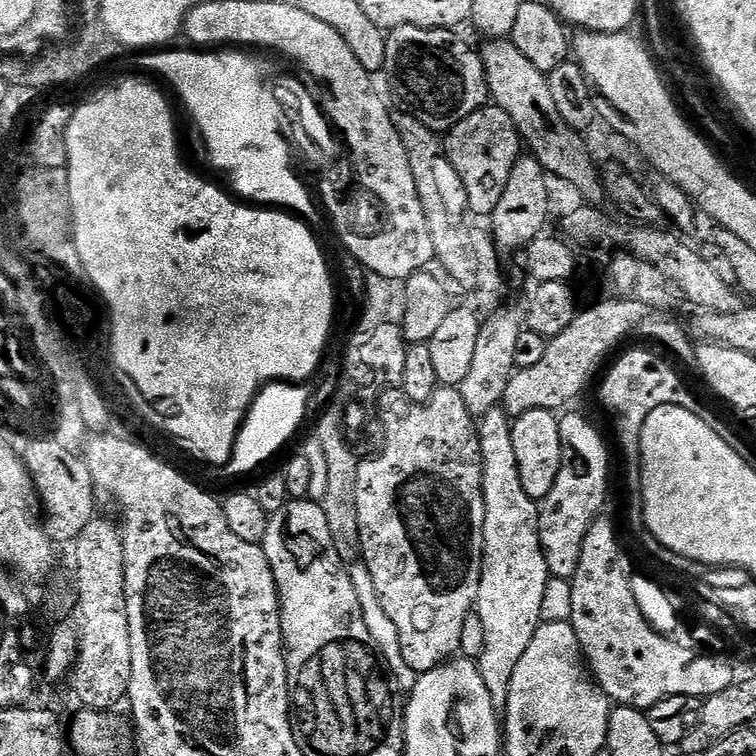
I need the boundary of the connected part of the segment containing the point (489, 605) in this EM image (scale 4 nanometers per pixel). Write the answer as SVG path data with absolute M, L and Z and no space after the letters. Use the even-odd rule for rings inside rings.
M497 406L485 416L479 417L478 431L482 450L482 494L484 495L484 557L478 586L478 598L474 605L475 619L480 619L484 631L484 649L478 655L482 680L498 710L508 707L510 682L514 678L514 666L518 666L522 654L530 647L530 641L542 623L542 598L546 595L546 582L550 579L542 542L539 540L539 514L537 501L522 490L522 478L518 475L518 457L514 454L513 417Z

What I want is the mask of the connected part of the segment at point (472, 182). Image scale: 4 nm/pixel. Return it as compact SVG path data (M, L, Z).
M485 106L470 114L470 118L462 118L458 126L447 132L443 141L444 155L464 189L466 208L476 216L491 217L498 202L502 202L502 190L506 190L510 170L522 152L520 133L516 131L512 119L498 107Z

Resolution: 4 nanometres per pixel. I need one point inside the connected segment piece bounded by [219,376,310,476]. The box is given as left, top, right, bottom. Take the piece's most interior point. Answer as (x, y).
(277, 406)

